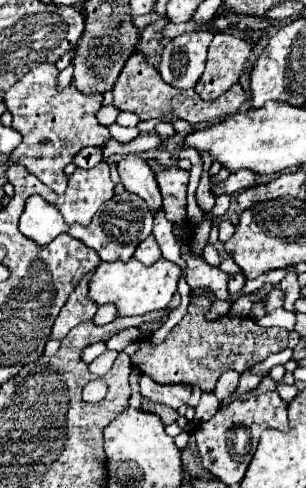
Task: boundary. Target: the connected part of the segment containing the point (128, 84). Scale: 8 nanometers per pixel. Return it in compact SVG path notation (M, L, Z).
M134 51L130 55L130 59L126 61L112 91L114 91L114 105L120 111L136 113L142 121L160 117L166 111L174 111L180 119L186 119L190 123L204 123L204 121L210 123L222 115L238 113L248 101L248 95L240 83L234 83L222 97L218 97L216 101L210 101L210 103L202 101L194 89L178 89L172 85L166 85L160 77L158 69L154 69L154 65L146 65L146 57L142 57L142 53L138 53L138 51Z

